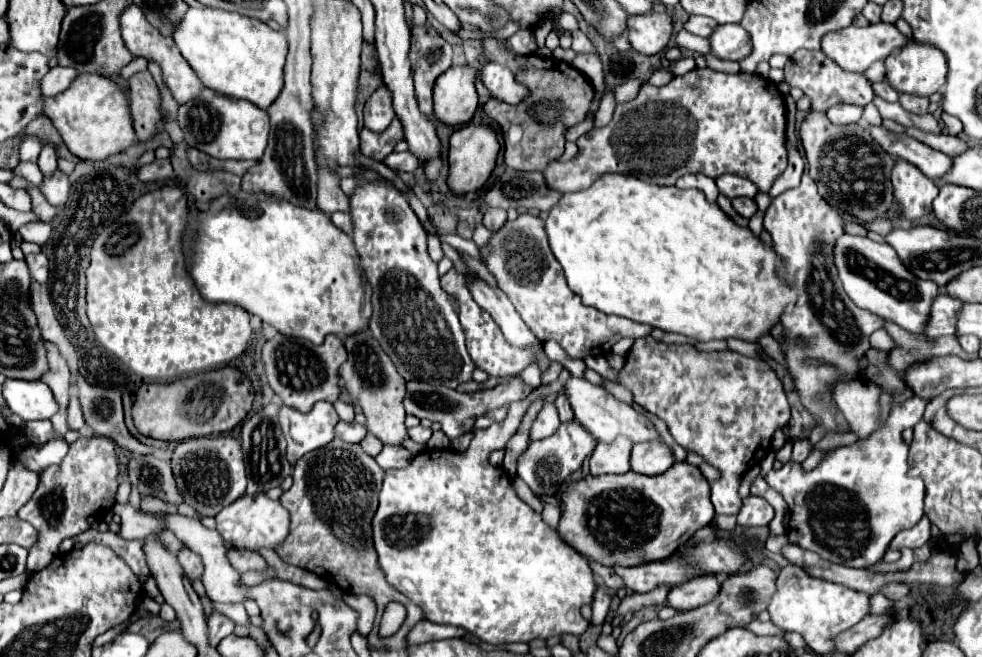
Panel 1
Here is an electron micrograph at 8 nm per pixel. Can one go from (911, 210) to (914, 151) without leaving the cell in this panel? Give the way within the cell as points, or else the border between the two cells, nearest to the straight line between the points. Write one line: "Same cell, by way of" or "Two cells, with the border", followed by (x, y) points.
Two cells, with the border (895, 158), (900, 158), (908, 161), (908, 163), (912, 163), (912, 165), (916, 165), (926, 177), (938, 183)

